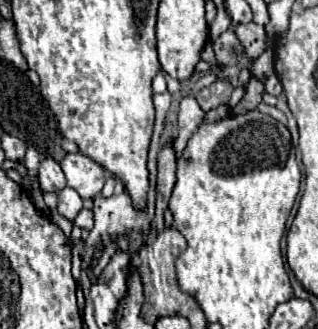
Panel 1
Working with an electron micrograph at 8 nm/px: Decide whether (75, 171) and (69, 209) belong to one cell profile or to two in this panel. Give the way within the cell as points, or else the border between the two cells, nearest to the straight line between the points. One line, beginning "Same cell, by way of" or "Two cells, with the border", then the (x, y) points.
Two cells, with the border (67, 186), (72, 187), (72, 189), (75, 189), (80, 194), (80, 197), (82, 197), (83, 200)

